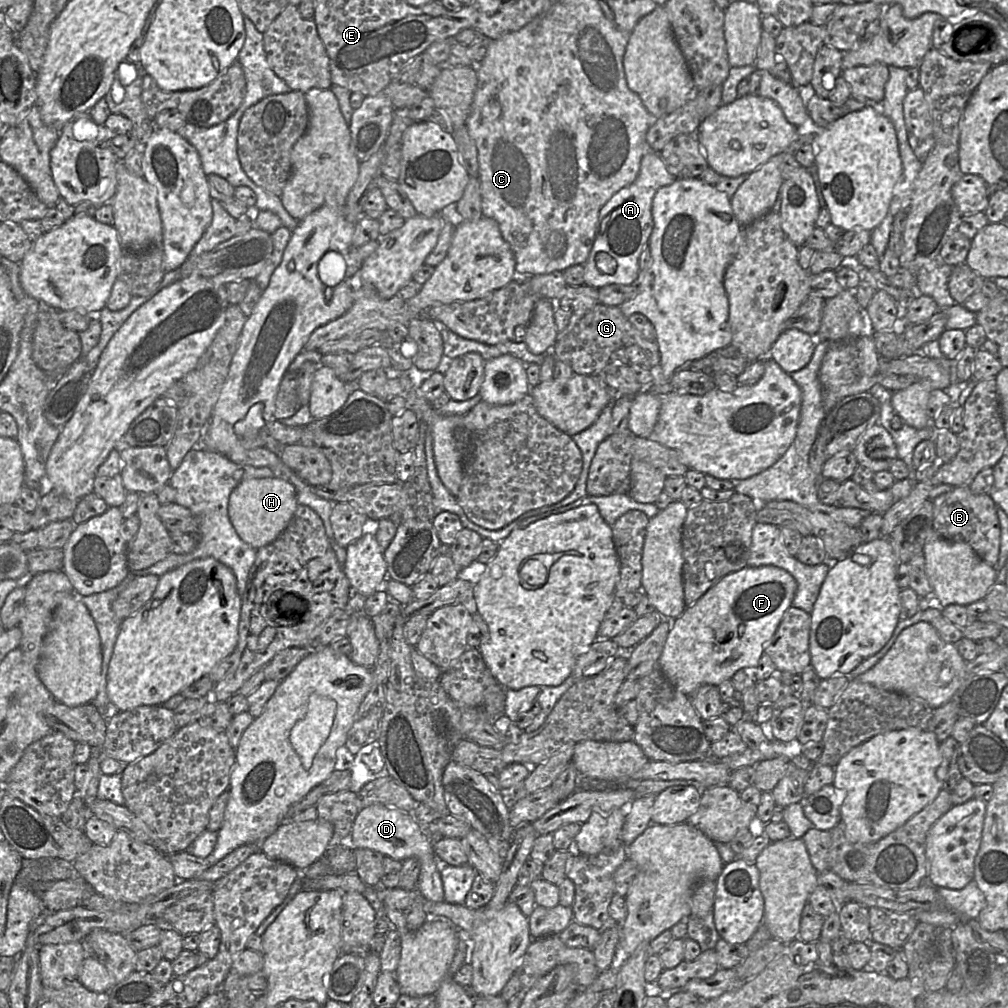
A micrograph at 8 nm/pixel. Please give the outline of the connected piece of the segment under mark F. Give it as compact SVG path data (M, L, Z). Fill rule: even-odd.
M747 565L724 576L672 621L658 667L677 691L689 696L704 684L719 686L725 680L730 680L740 669L753 670L764 654L766 644L778 629L785 612L792 606L796 589L795 578L786 570L773 565Z

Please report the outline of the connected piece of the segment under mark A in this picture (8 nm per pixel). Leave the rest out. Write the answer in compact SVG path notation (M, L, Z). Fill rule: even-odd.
M658 152L646 153L635 181L619 190L599 211L597 231L588 258L583 264L584 285L599 289L609 284L635 285L639 276L639 257L648 245L653 230L652 202L657 190L672 184L677 178L668 172ZM604 252L616 261L613 274L601 273L595 263L596 254Z

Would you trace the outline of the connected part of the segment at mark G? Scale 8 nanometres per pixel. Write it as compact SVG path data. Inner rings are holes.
M598 303L588 312L574 312L569 324L557 333L553 354L556 359L571 366L575 374L597 375L609 362L611 354L628 345L640 347L651 367L660 363L660 354L655 341L645 339L623 315L619 306Z

